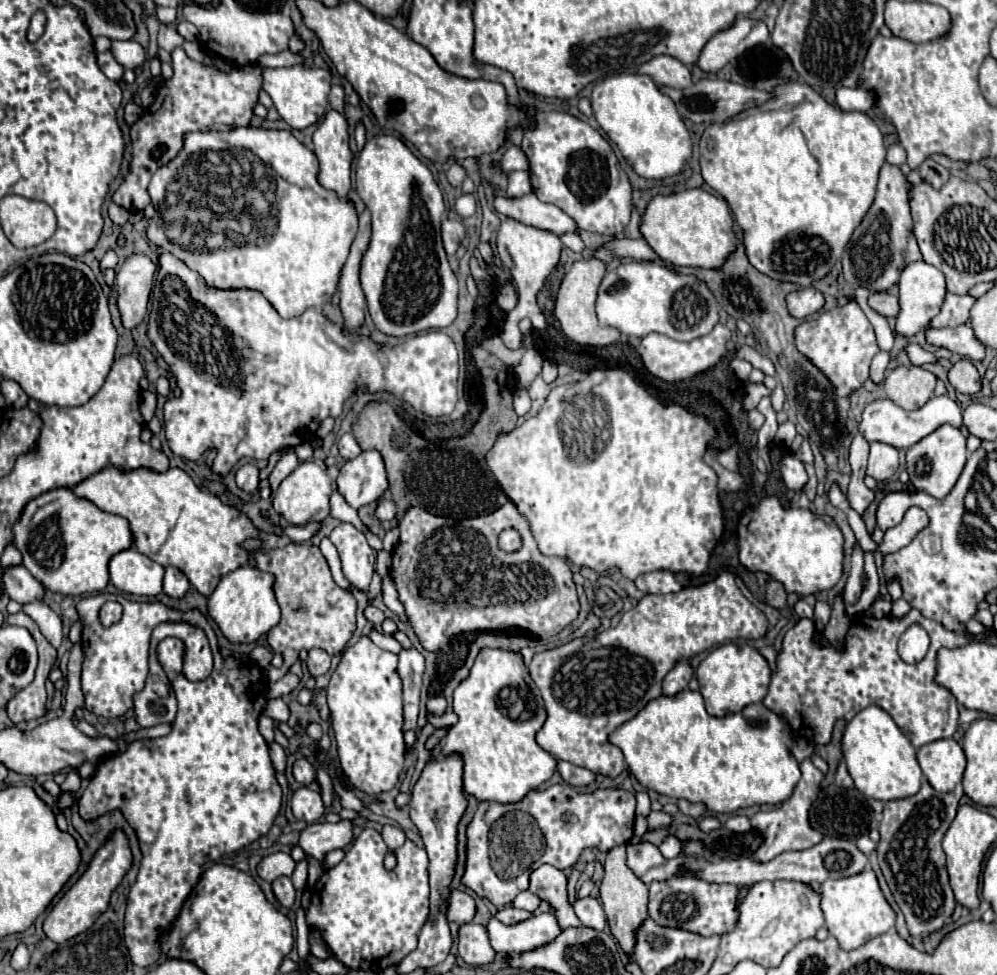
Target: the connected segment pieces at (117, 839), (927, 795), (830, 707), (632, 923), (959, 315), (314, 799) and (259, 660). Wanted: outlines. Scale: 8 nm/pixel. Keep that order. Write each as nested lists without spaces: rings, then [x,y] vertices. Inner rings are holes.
[[[117,831],[93,857],[89,863],[89,869],[79,877],[79,881],[61,897],[61,901],[51,909],[51,913],[43,921],[43,931],[45,935],[55,941],[55,943],[65,943],[67,939],[87,931],[95,919],[105,913],[109,907],[109,897],[113,889],[119,885],[127,869],[131,867],[131,849],[121,831]]]
[[[923,781],[917,795],[885,803],[879,827],[881,841],[877,845],[879,865],[913,937],[941,929],[955,909],[941,839],[955,819],[957,807],[959,801],[953,793],[939,793],[929,785],[929,781]]]
[[[911,609],[903,617],[857,617],[845,635],[843,647],[835,649],[827,643],[823,633],[817,633],[811,619],[799,619],[783,637],[777,669],[773,671],[763,705],[785,719],[793,735],[801,735],[813,745],[831,743],[837,719],[847,723],[865,707],[875,705],[887,711],[911,745],[919,749],[931,741],[953,737],[959,727],[957,699],[935,681],[937,651],[941,647],[963,647],[971,641],[967,633],[949,631],[941,623],[921,617],[917,609]],[[913,623],[921,623],[931,637],[927,657],[917,665],[905,663],[897,653],[899,637]]]
[[[625,845],[613,847],[607,853],[607,859],[603,863],[605,867],[605,877],[601,883],[601,903],[605,909],[605,915],[609,919],[611,925],[611,933],[619,939],[621,947],[625,949],[625,953],[633,953],[633,945],[635,945],[635,931],[637,927],[647,919],[647,899],[649,899],[649,889],[647,885],[625,865]]]
[[[947,293],[947,299],[941,307],[941,313],[937,317],[933,317],[929,325],[937,327],[937,329],[943,329],[943,327],[969,323],[969,313],[971,313],[973,301],[975,301],[975,297],[971,297],[971,295]]]
[[[301,787],[301,789],[297,789],[293,793],[291,809],[293,809],[293,815],[297,819],[307,821],[307,823],[315,823],[325,815],[325,807],[323,807],[321,795],[317,791],[309,789],[309,787]]]
[[[257,645],[257,647],[251,651],[249,657],[251,657],[253,663],[257,663],[257,665],[261,665],[261,667],[267,667],[267,665],[271,663],[271,659],[273,659],[273,653],[271,653],[267,647]]]

